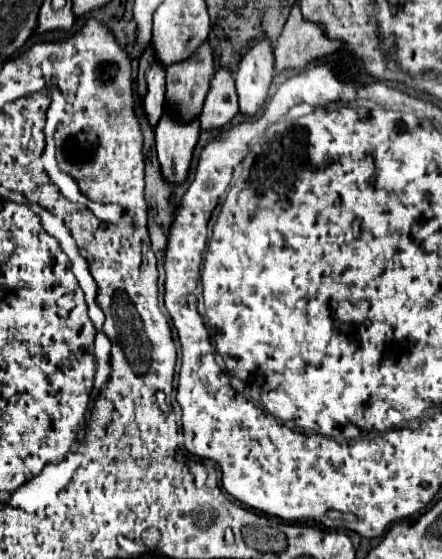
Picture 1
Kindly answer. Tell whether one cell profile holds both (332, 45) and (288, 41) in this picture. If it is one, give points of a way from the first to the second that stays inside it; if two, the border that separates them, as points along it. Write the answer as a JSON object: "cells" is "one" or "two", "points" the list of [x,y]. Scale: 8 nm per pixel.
{"cells":"one","points":[[310,50]]}

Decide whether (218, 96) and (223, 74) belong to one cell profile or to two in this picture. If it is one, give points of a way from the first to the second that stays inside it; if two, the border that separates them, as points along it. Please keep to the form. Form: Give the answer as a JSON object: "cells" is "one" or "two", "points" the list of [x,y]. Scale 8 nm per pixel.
{"cells":"one","points":[[218,85]]}

